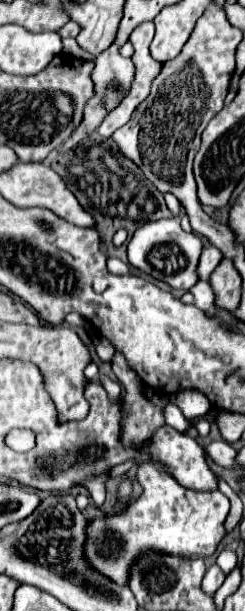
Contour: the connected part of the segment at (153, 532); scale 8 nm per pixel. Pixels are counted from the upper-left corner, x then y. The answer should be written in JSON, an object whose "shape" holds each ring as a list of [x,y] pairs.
{"shape":[[[151,462],[149,466],[145,464],[137,470],[137,482],[143,488],[141,496],[133,498],[115,514],[87,520],[85,526],[85,560],[89,560],[93,570],[105,574],[105,578],[121,586],[127,586],[133,560],[139,560],[147,552],[161,552],[181,558],[211,556],[225,536],[223,522],[229,514],[229,500],[219,490],[197,492],[183,488],[173,476],[163,474],[159,466]]]}

